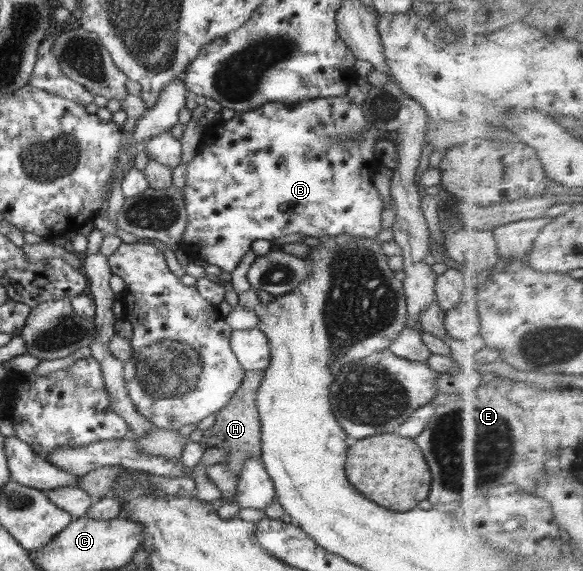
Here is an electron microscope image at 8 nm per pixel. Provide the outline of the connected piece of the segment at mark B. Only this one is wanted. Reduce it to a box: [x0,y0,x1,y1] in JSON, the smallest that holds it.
[182,95,388,281]

